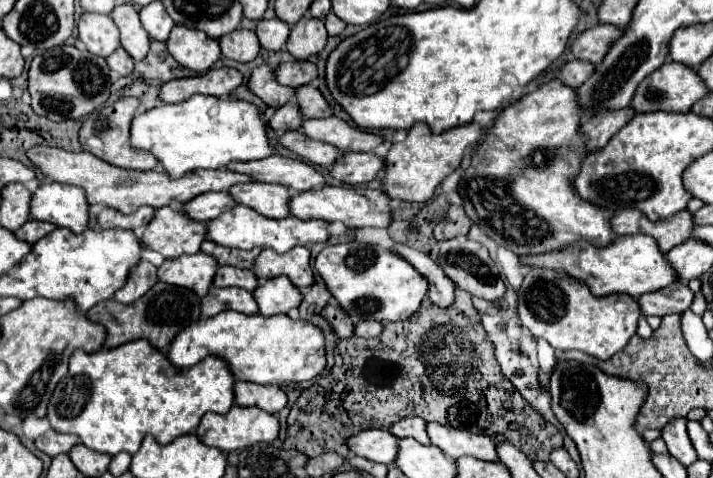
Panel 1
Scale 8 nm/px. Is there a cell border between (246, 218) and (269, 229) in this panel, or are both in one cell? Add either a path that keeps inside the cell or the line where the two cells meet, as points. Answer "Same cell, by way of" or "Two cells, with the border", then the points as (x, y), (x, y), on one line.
Same cell, by way of (258, 222)

